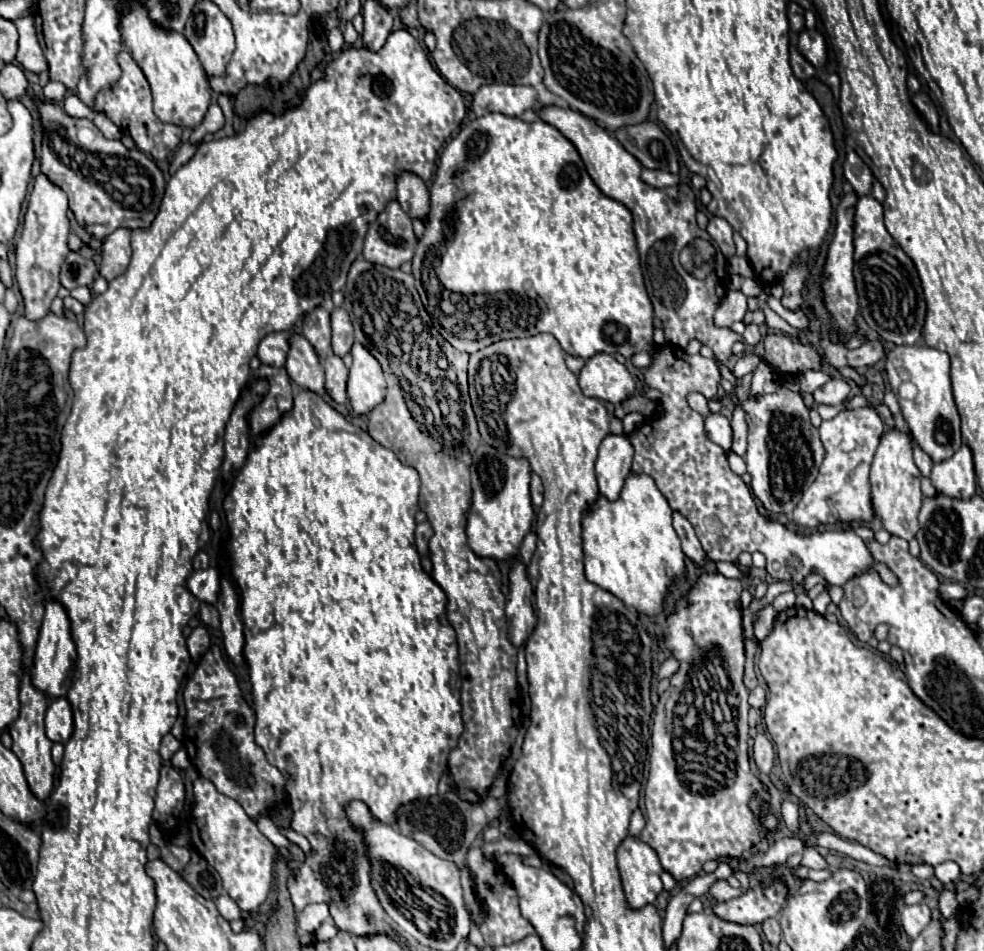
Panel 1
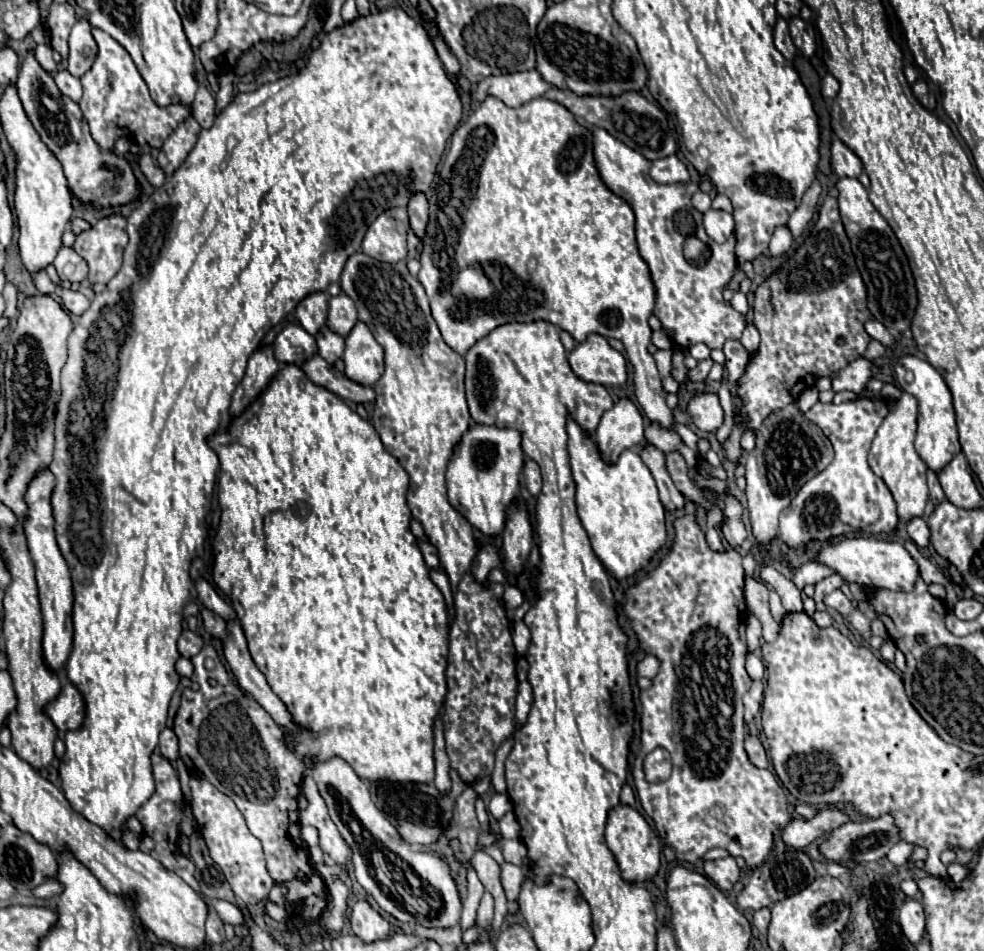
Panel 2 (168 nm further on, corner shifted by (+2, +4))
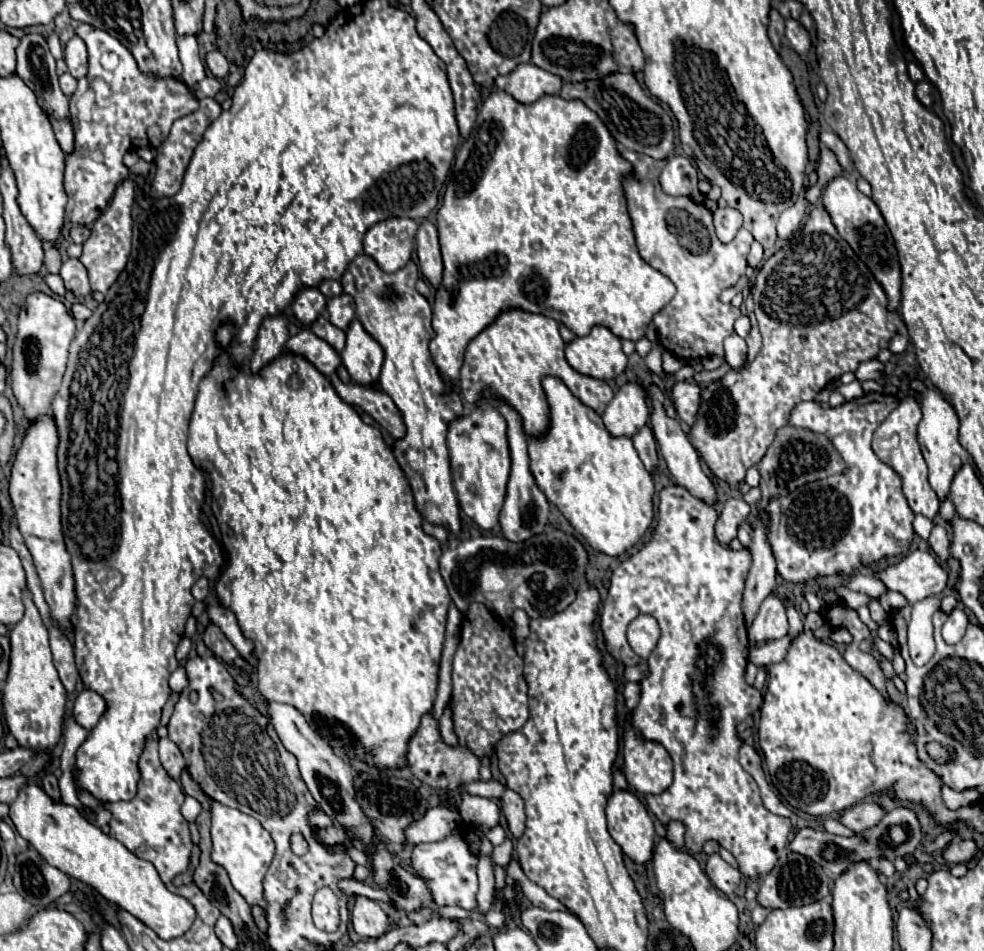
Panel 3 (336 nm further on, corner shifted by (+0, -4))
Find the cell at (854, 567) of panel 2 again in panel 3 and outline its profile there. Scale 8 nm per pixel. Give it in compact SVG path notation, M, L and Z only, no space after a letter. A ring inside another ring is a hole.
M913 550L901 562L873 572L887 590L903 594L911 604L941 594L947 586L945 568L929 552Z

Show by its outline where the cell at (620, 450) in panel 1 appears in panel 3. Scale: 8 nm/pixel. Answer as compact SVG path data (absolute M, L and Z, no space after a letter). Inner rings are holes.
M625 384L603 412L603 424L613 438L633 438L649 422L649 406L639 384Z

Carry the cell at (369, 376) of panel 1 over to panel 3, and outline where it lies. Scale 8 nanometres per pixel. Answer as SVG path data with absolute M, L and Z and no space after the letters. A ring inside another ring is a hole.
M353 320L347 330L347 344L341 352L341 362L353 382L373 386L381 374L383 348L365 332L359 320Z

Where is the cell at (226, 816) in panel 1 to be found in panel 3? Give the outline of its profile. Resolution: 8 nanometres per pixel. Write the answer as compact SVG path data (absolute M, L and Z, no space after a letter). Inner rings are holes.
M211 800L211 836L213 862L227 870L233 888L247 900L249 906L263 908L263 878L275 854L275 844L269 832L263 830L263 826L253 816Z

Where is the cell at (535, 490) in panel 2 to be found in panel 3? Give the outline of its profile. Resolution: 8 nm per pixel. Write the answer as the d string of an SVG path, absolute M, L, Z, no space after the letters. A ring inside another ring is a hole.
M545 378L543 388L551 410L551 426L541 438L529 442L529 464L537 486L553 502L587 544L607 556L619 556L639 542L653 522L653 478L639 460L629 438L611 438L601 416L581 404L559 378Z

